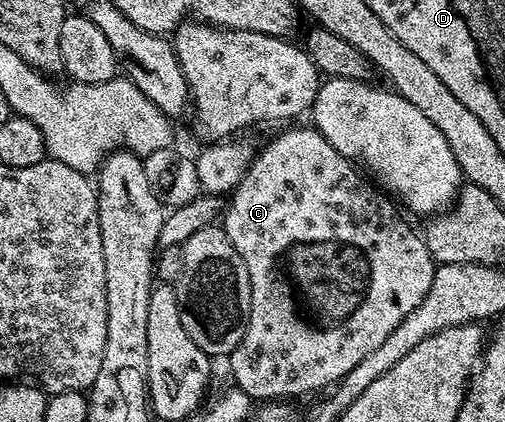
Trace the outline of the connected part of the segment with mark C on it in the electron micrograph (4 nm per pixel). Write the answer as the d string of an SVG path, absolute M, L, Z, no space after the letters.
M314 127L287 129L284 133L277 134L260 153L258 150L254 154L251 166L247 168L247 174L230 194L231 202L228 205L226 202L222 210L221 227L225 235L229 235L229 243L237 247L237 255L245 259L245 271L249 271L251 284L249 319L241 343L229 354L229 362L231 361L231 377L235 380L232 381L234 388L249 395L252 402L283 403L291 399L287 397L303 397L306 393L315 393L318 389L325 388L326 385L334 386L349 371L353 371L353 367L357 367L361 359L365 359L365 355L373 355L373 351L377 351L377 347L381 347L381 343L385 343L385 339L389 339L389 335L397 331L397 327L418 307L421 299L425 299L433 283L437 262L432 259L422 236L418 232L415 234L403 222L402 215L395 210L396 202L380 192L370 180L362 181L358 171L360 172L352 162L342 157L320 135L318 129Z

